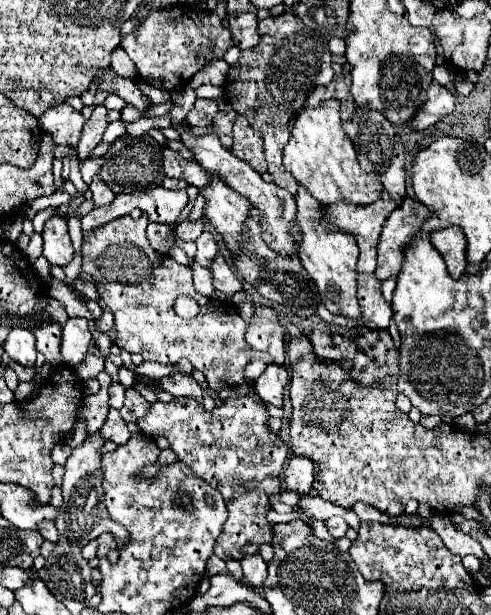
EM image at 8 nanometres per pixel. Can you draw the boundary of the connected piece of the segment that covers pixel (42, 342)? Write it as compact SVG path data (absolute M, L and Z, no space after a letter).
M49 322L49 326L37 326L33 330L35 346L53 366L61 364L61 326L57 322Z

